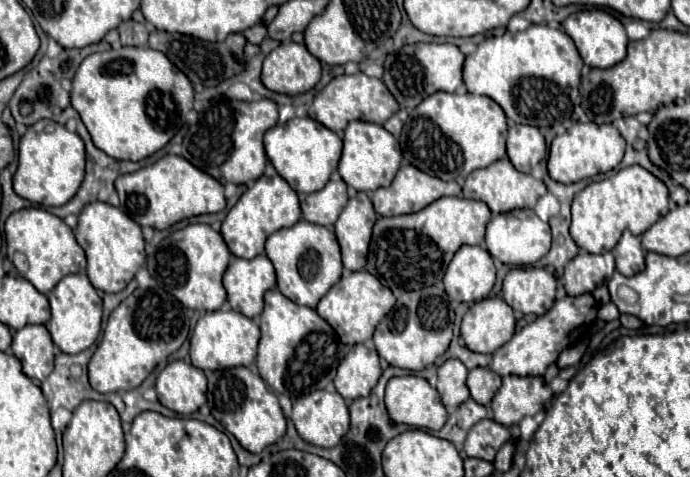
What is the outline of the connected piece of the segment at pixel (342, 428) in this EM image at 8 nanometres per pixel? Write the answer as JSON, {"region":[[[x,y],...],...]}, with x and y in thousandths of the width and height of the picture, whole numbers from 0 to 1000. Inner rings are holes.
{"region":[[[461,818],[426,843],[423,885],[438,922],[481,939],[504,906],[507,872],[504,851],[490,822]]]}

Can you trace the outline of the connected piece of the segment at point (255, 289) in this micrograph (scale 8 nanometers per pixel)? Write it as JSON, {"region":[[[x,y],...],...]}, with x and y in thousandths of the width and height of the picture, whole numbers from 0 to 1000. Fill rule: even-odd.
{"region":[[[377,532],[365,545],[336,541],[325,570],[325,604],[336,650],[374,667],[383,646],[383,612],[400,604],[400,574],[391,541]]]}

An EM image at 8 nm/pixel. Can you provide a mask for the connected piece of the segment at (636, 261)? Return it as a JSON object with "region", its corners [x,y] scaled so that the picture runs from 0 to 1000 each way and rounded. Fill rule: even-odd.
{"region":[[[904,486],[899,507],[890,520],[890,541],[893,541],[893,566],[904,579],[919,579],[930,570],[933,562],[933,520],[928,512],[928,495],[919,495],[913,486]]]}

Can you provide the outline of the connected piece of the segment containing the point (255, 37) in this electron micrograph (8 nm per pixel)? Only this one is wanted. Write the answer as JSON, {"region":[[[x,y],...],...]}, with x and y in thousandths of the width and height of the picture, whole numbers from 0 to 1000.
{"region":[[[371,50],[371,55],[359,59],[359,63],[354,63],[351,71],[354,71],[357,88],[362,88],[362,92],[377,92],[377,88],[383,84],[383,75],[386,75],[386,59],[383,59],[380,50]]]}

